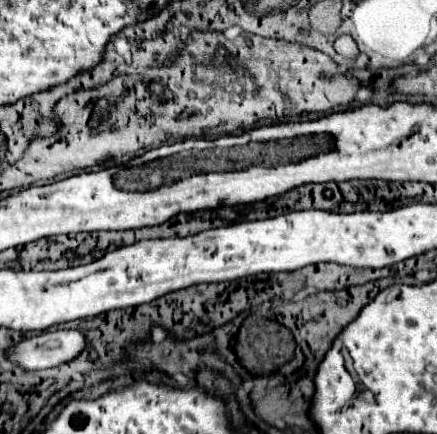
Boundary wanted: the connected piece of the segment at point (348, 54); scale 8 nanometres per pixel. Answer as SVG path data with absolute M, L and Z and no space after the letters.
M340 35L340 37L336 39L334 47L336 47L336 51L338 51L340 55L344 55L346 59L356 59L356 55L358 55L356 41L354 41L350 35Z

